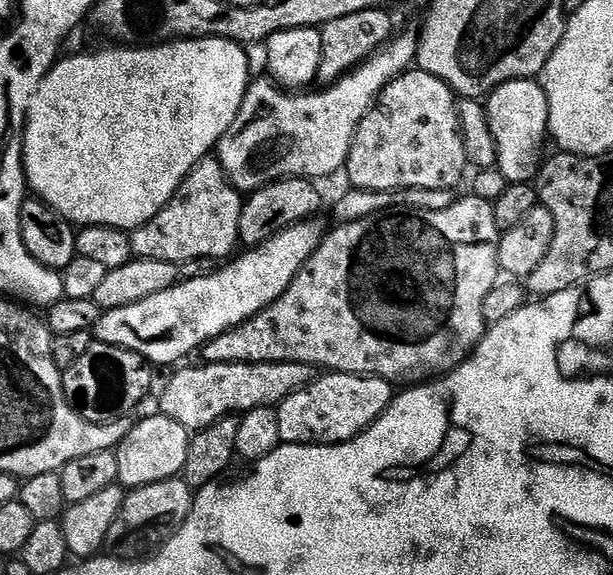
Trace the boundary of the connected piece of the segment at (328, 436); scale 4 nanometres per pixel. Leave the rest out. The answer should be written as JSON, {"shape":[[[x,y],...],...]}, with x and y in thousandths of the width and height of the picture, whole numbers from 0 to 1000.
{"shape":[[[574,647],[517,652],[493,678],[473,685],[450,710],[454,755],[465,772],[556,772],[591,755],[639,703],[643,671],[622,654],[579,654]]]}

